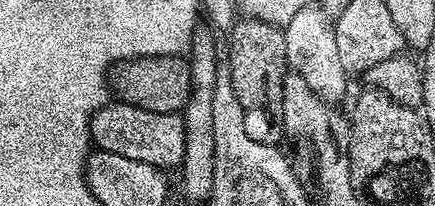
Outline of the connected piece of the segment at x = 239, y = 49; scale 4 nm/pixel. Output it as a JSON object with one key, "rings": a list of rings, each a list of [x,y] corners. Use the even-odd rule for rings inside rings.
{"rings":[[[245,16],[232,26],[228,37],[226,64],[238,103],[242,103],[246,135],[258,143],[279,146],[285,136],[282,119],[282,79],[289,72],[286,59],[284,31],[281,26]]]}

